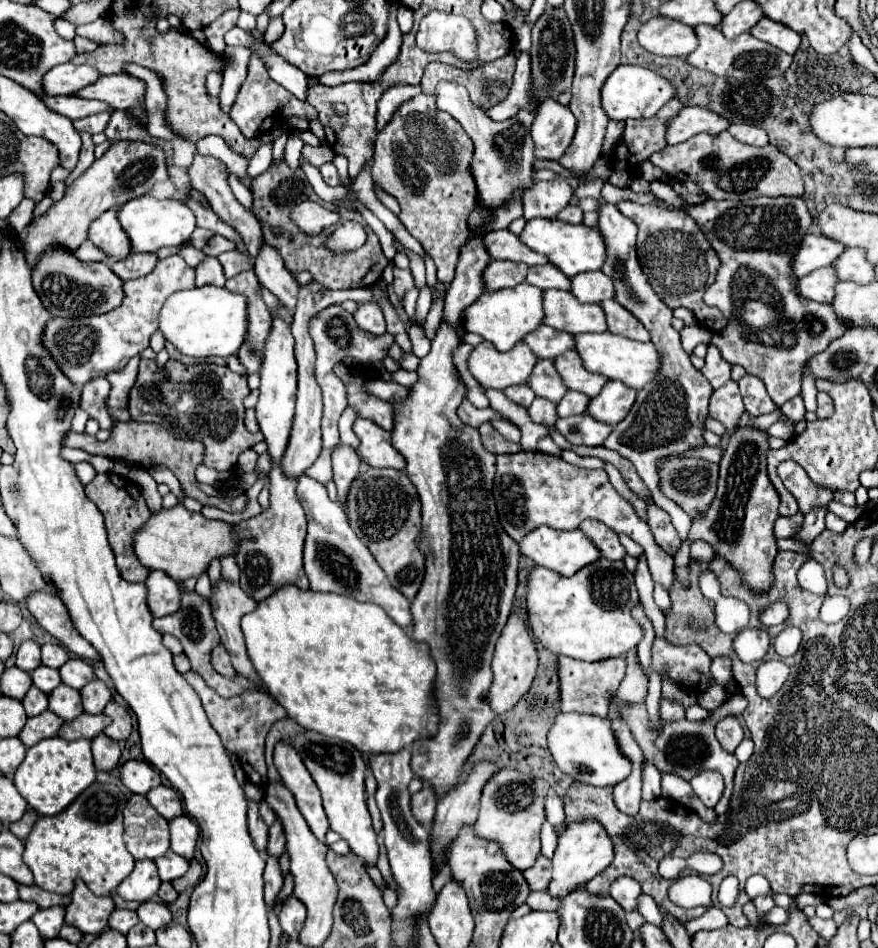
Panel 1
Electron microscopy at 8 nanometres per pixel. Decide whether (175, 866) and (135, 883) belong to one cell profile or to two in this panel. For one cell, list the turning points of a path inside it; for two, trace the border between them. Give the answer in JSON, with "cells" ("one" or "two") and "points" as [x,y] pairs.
{"cells":"two","points":[[154,860],[155,865],[158,869],[159,877],[161,878],[162,882]]}

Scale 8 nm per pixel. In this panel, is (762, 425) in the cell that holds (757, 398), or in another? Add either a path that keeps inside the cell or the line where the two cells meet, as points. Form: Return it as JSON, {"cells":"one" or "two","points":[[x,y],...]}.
{"cells":"two","points":[[752,417],[771,413],[775,411],[778,408],[778,406]]}

